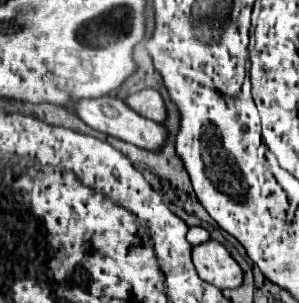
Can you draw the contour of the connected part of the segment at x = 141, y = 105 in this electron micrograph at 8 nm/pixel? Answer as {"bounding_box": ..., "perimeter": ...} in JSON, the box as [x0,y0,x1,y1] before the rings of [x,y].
{"bounding_box":[124,88,166,122],"perimeter":[[[152,88],[148,90],[140,90],[140,92],[134,92],[130,96],[124,98],[124,102],[136,110],[136,114],[144,116],[144,118],[150,118],[154,122],[164,122],[166,118],[166,108],[164,108],[164,102],[160,98],[160,94]]]}

